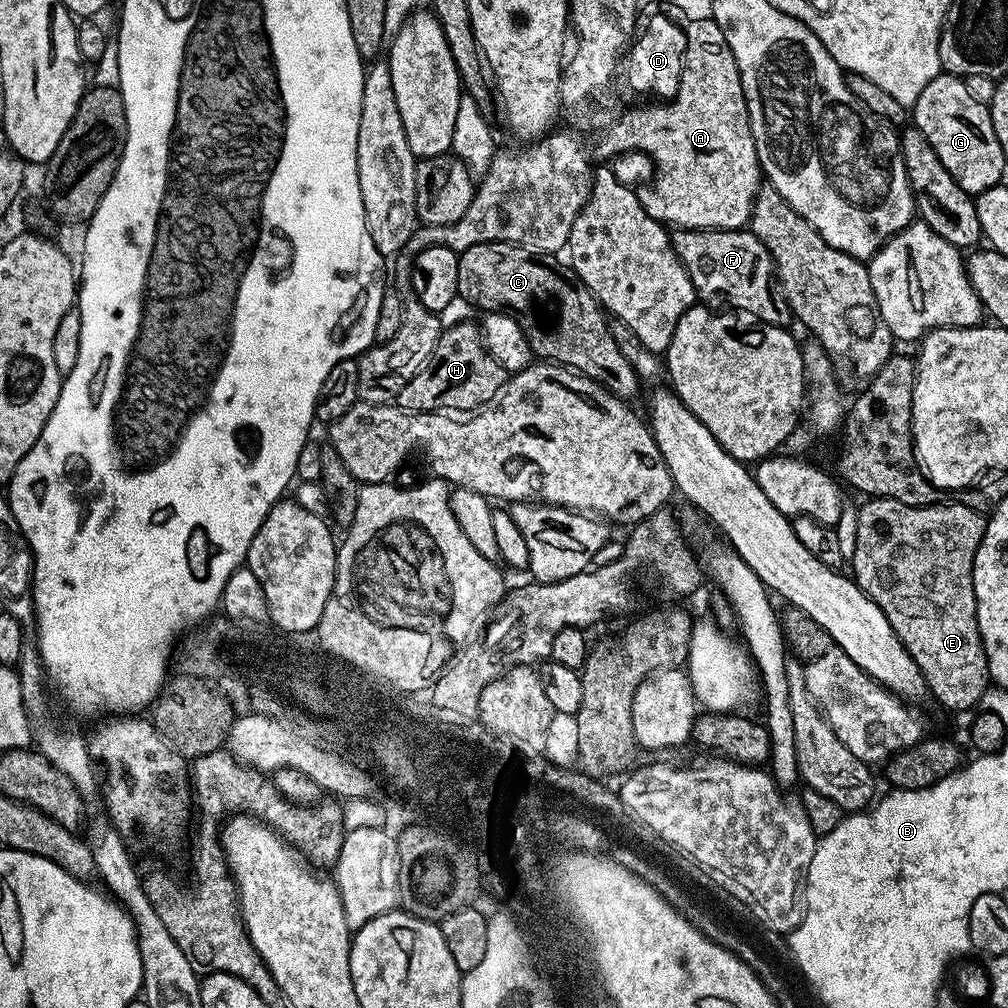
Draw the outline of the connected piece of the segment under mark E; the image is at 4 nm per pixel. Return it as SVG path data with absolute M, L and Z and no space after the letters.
M872 498L866 503L869 504L860 504L858 508L858 536L854 554L850 557L850 564L852 564L851 575L859 588L882 610L882 614L886 614L894 634L898 634L902 646L906 646L906 650L914 658L914 662L918 662L918 670L922 670L924 680L928 683L930 696L933 696L942 707L949 708L952 712L964 712L967 708L975 709L979 705L981 698L983 698L984 692L990 688L988 663L986 662L986 654L984 653L982 638L978 630L974 578L972 577L976 551L984 537L985 517L974 509L957 502L951 502L951 504L941 502L923 508L915 508L914 506L903 505L902 502L881 498Z

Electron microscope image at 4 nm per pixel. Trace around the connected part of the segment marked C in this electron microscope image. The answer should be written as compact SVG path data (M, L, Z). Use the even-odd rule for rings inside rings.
M504 240L470 246L470 250L459 253L459 258L456 287L459 299L477 304L478 307L484 308L485 313L501 312L514 318L514 322L518 322L518 326L526 334L533 353L541 361L562 364L582 373L583 376L589 376L625 402L631 401L631 396L642 387L641 379L636 376L630 362L614 342L609 317L596 301L592 291L576 277L567 263L559 264L555 255L537 252L528 246L507 244Z

